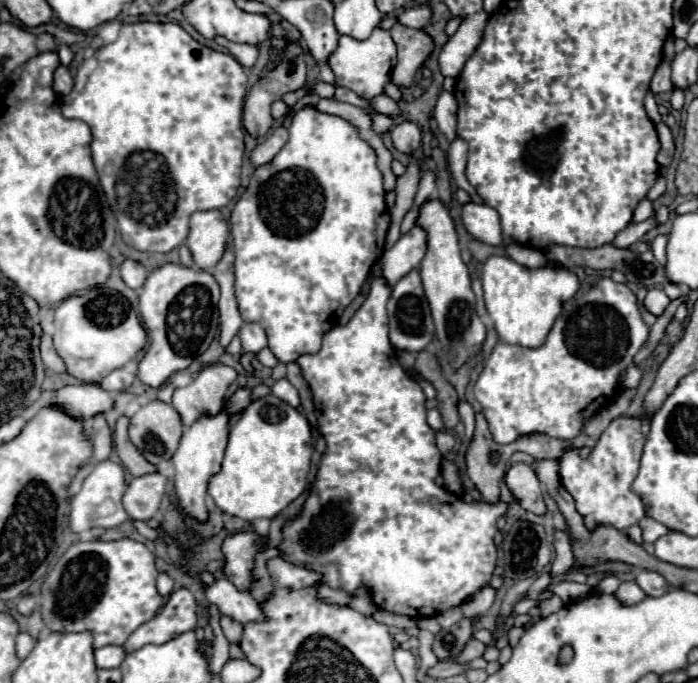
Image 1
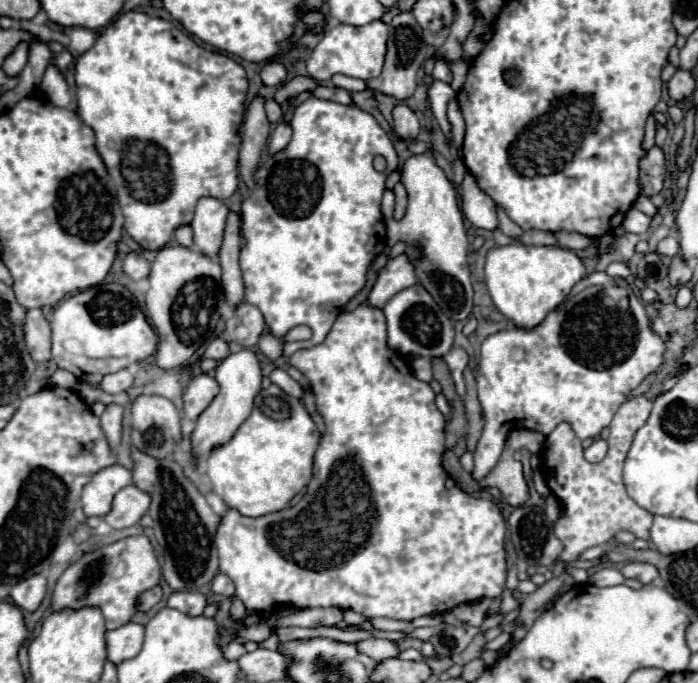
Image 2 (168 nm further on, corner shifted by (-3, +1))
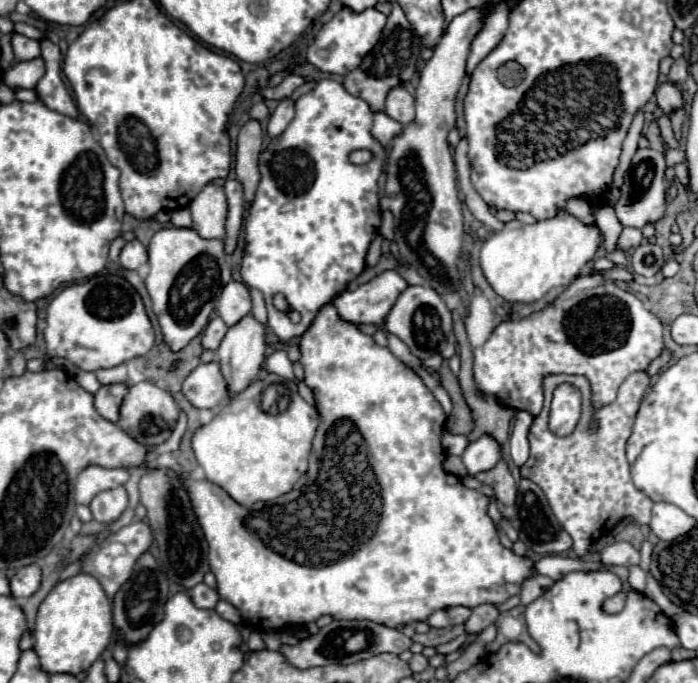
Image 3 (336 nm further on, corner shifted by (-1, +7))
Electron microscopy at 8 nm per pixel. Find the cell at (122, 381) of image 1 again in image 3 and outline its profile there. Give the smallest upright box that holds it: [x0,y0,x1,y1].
[96,364,126,384]

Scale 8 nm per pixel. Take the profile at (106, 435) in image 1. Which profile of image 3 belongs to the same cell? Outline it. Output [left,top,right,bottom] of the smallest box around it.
[94,384,128,422]

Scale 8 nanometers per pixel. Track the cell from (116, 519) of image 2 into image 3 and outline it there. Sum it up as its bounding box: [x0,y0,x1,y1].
[90,486,128,522]

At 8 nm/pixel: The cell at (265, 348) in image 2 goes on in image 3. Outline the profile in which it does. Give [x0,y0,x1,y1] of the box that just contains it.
[250,288,266,324]

